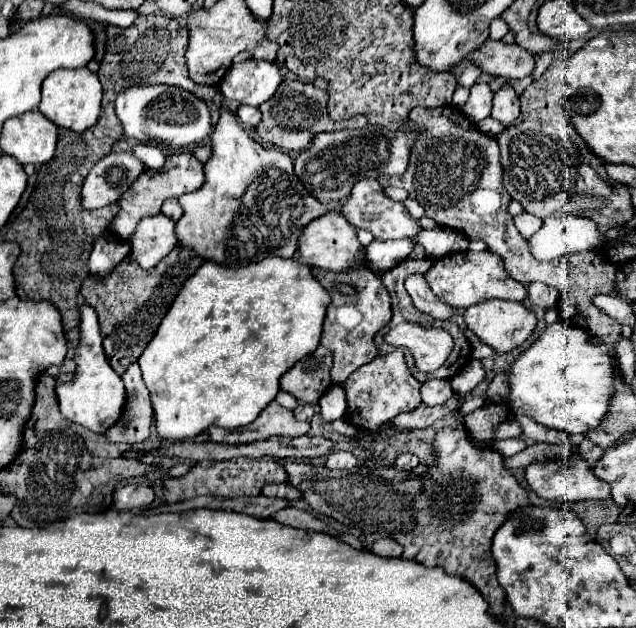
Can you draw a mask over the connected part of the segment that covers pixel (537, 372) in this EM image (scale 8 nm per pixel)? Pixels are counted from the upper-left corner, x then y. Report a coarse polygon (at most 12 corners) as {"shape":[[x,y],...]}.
{"shape":[[546,325],[510,367],[514,415],[566,433],[598,427],[610,347]]}

